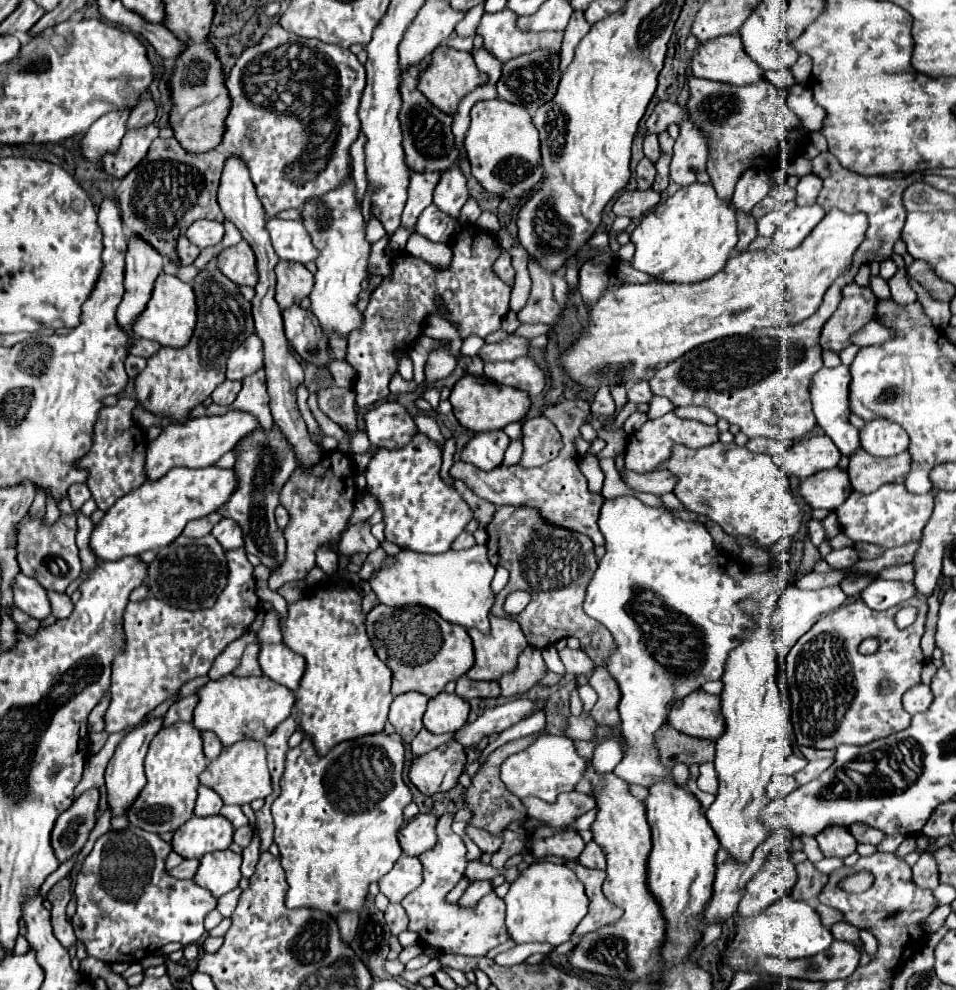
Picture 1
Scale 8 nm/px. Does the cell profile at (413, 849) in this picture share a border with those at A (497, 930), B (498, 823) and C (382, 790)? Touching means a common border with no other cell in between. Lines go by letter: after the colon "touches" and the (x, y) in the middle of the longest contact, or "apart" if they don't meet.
A: touches (436, 838)
B: apart
C: touches (398, 839)

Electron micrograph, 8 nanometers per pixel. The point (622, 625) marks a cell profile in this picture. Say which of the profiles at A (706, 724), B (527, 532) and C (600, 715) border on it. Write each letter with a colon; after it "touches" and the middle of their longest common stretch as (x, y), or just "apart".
A: touches (670, 709)
B: touches (595, 618)
C: touches (619, 692)

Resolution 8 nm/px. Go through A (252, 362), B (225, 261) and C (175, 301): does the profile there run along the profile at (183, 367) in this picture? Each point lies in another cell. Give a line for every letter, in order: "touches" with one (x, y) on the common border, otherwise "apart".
A: touches (232, 351)
B: touches (226, 275)
C: touches (194, 323)

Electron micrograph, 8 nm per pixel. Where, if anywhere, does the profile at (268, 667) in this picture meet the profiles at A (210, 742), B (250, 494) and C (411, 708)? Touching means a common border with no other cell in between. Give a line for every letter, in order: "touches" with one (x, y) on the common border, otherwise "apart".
A: apart
B: apart
C: apart

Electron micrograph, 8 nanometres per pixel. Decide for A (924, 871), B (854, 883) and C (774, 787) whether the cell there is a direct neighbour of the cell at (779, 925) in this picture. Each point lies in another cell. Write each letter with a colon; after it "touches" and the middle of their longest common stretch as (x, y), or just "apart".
A: apart
B: apart
C: apart

